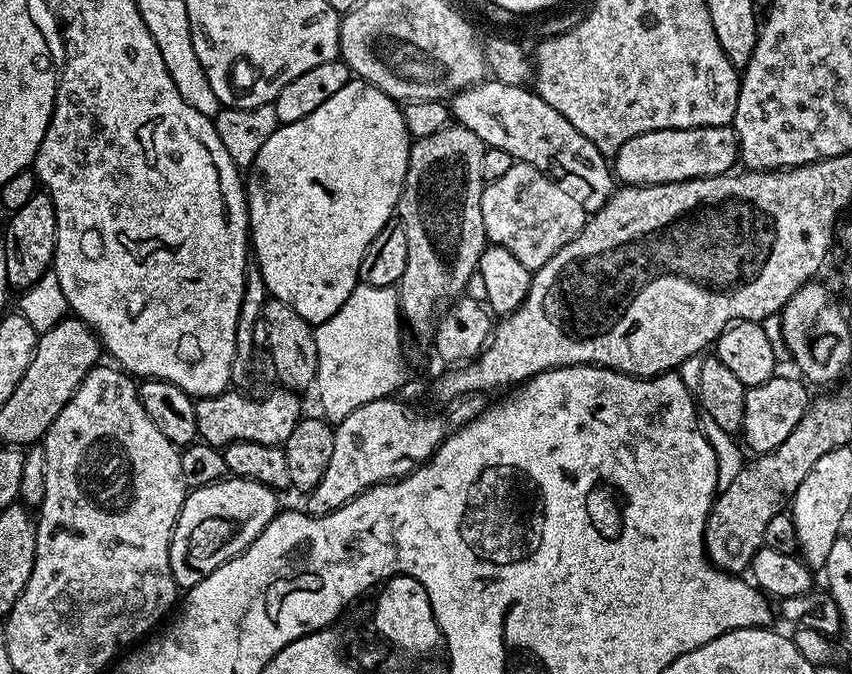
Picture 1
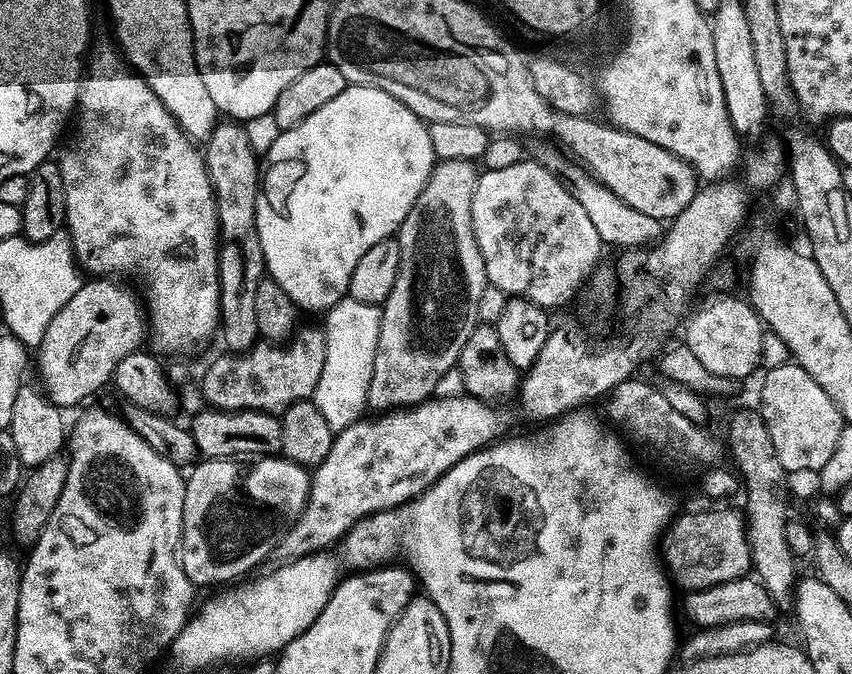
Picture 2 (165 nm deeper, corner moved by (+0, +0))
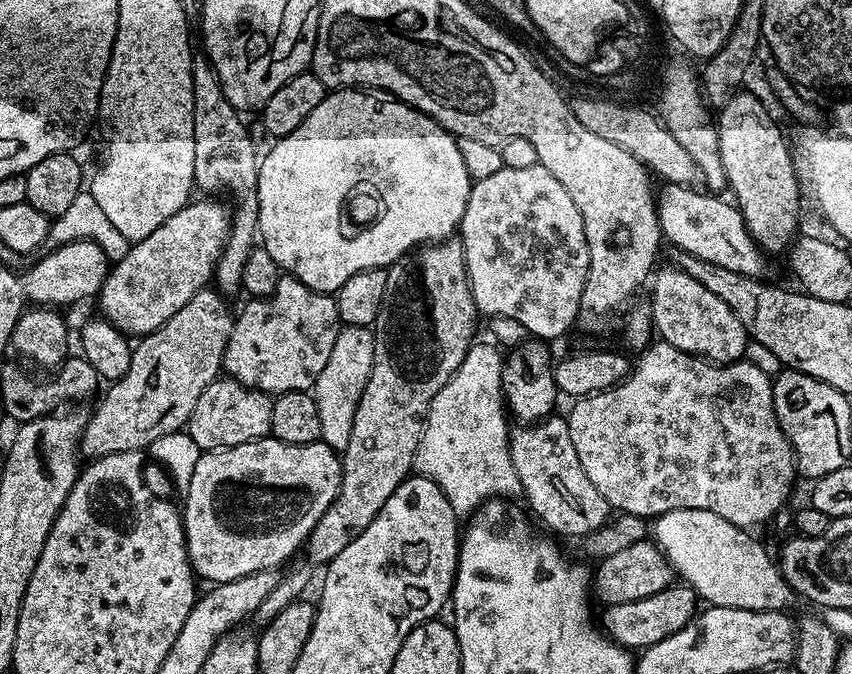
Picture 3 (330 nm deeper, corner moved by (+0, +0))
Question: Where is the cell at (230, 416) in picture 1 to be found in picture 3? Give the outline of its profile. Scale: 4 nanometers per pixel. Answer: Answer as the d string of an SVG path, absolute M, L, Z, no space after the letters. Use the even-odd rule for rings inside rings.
M281 275L274 294L252 298L244 309L239 309L232 325L230 342L226 342L223 371L229 377L242 382L248 388L266 392L275 398L287 392L308 392L315 389L318 374L330 359L330 350L334 350L334 342L341 330L340 315L335 295L310 290L297 276Z

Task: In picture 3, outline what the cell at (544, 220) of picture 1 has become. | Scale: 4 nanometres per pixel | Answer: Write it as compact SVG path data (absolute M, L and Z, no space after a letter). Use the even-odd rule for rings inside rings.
M540 163L523 170L503 168L498 170L498 174L490 174L490 178L475 181L470 190L470 198L466 202L466 214L458 229L458 239L464 247L464 261L466 262L468 281L472 287L472 297L476 303L477 313L484 315L485 312L488 318L505 316L512 318L515 322L522 322L522 325L526 326L529 337L539 338L545 342L553 342L552 340L558 339L571 324L577 323L580 303L582 302L582 290L586 286L586 274L590 266L586 230L582 226L582 214L578 214L578 206L574 206L570 194L566 194L562 182L558 182L558 178L554 178L554 174L550 174L550 170L546 170Z

